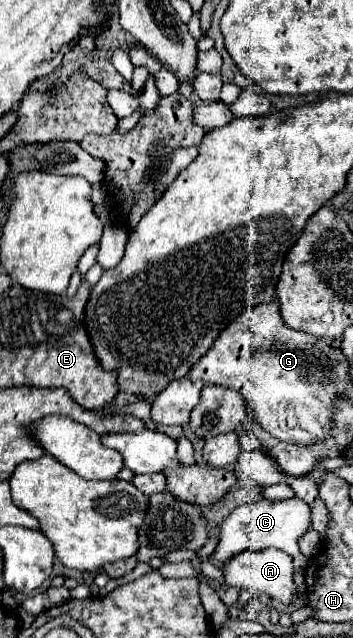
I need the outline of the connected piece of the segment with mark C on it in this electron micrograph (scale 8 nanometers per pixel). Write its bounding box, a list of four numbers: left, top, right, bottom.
[212,496,312,572]

